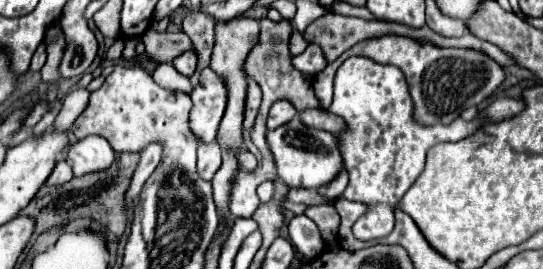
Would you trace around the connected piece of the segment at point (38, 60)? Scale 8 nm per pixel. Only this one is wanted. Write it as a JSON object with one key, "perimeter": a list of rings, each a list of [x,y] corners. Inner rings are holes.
{"perimeter":[[[42,42],[42,44],[36,48],[36,52],[34,52],[34,56],[32,56],[30,70],[32,70],[32,72],[40,72],[40,68],[44,66],[44,62],[46,62],[46,42]]]}

